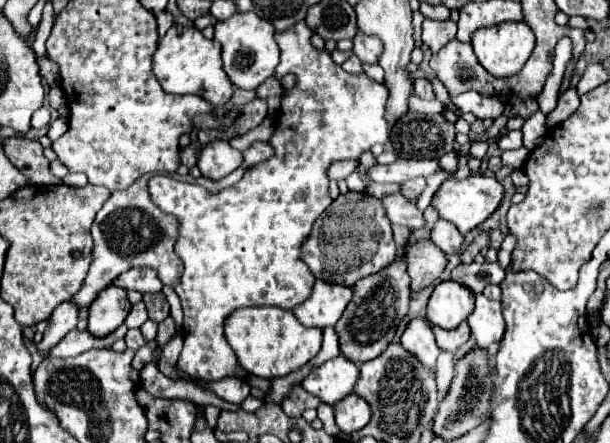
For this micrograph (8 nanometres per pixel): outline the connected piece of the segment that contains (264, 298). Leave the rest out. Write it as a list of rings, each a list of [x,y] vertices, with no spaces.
[[[306,21],[294,23],[274,35],[280,47],[280,65],[274,71],[274,79],[280,81],[284,75],[296,77],[292,89],[282,87],[282,111],[268,141],[274,149],[274,157],[254,165],[234,187],[216,195],[200,185],[182,183],[168,175],[154,175],[148,181],[152,201],[162,211],[172,213],[178,219],[178,239],[174,251],[184,265],[180,283],[174,287],[184,309],[184,349],[178,365],[188,375],[222,379],[242,373],[236,355],[224,337],[224,319],[238,307],[276,305],[282,309],[292,309],[310,295],[316,277],[308,271],[306,263],[300,259],[300,253],[302,243],[310,235],[312,223],[332,203],[328,197],[328,167],[334,161],[360,159],[360,155],[374,143],[384,145],[388,141],[388,125],[384,119],[384,105],[388,99],[386,87],[370,79],[366,73],[354,75],[344,71],[332,61],[330,53],[320,53],[312,47],[312,35],[314,31],[306,25]]]

